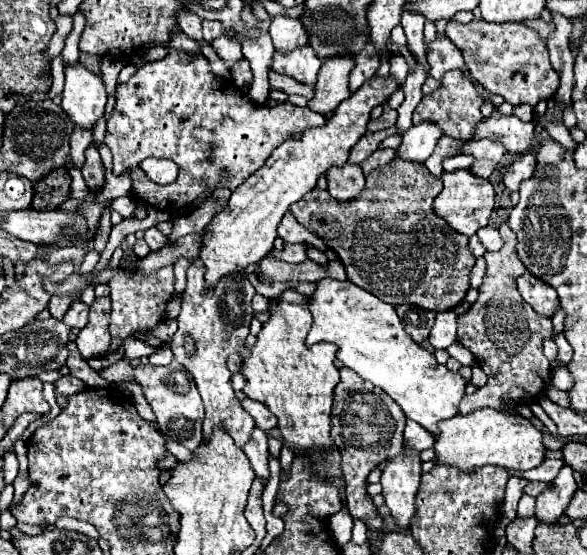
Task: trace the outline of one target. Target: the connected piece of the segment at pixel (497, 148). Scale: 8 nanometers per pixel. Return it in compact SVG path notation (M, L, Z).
M468 140L458 148L458 152L474 156L474 160L488 158L488 160L496 160L496 162L500 162L506 154L504 146L498 142L492 142L492 140Z

